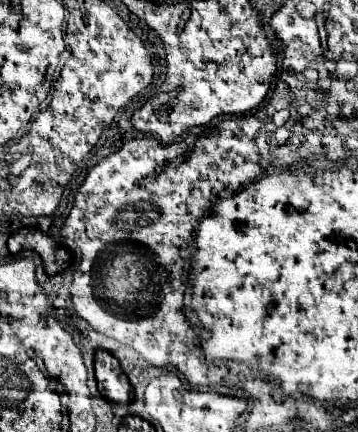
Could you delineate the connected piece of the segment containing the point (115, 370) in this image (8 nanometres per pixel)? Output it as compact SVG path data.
M98 349L94 355L94 367L96 367L98 389L106 399L118 401L118 403L132 399L130 381L122 371L120 361L112 353Z

